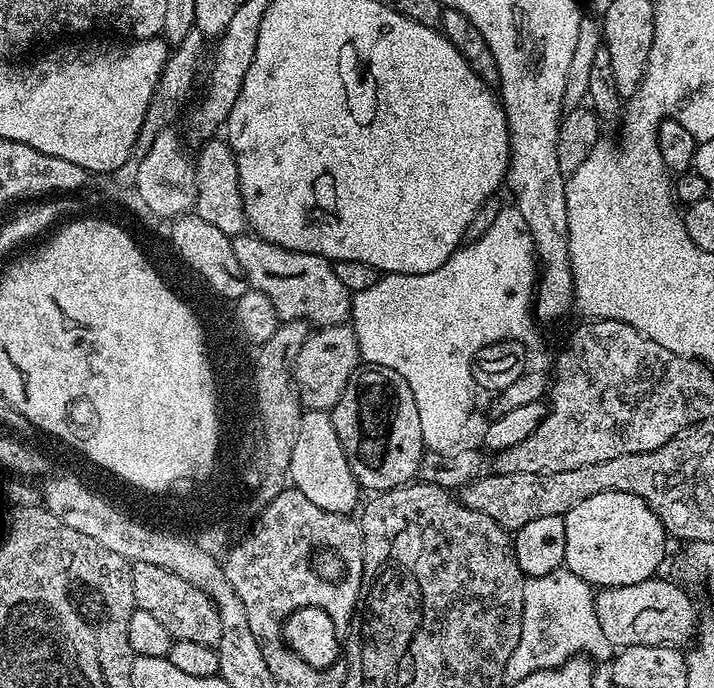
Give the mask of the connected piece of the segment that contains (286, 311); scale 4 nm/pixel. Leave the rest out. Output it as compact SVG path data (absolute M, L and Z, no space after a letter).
M255 234L236 235L231 237L231 242L234 258L238 258L249 288L256 288L266 294L270 302L274 302L274 310L280 315L281 321L302 320L316 328L328 328L349 319L353 293L342 286L332 264L323 256L286 250Z

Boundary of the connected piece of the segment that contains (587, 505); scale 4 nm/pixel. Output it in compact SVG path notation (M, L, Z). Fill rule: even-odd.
M603 492L590 494L578 506L564 513L566 554L563 567L578 578L601 588L634 586L653 579L664 560L670 537L664 531L658 514L638 494Z

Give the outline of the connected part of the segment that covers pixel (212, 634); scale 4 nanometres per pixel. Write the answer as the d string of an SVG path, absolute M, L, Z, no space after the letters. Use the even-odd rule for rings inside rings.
M150 562L132 564L132 581L136 607L147 610L151 616L162 622L173 640L202 642L202 646L214 646L222 638L222 622L218 618L216 603L198 586L190 586L186 578L178 578L162 566L150 566Z

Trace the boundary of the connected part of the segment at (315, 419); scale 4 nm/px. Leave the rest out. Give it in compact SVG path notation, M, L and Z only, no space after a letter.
M308 410L301 415L294 428L292 440L292 457L288 463L287 475L292 476L291 483L314 506L322 506L322 510L351 513L356 503L361 503L362 489L350 470L350 462L342 450L342 442L334 430L334 422L328 412Z

